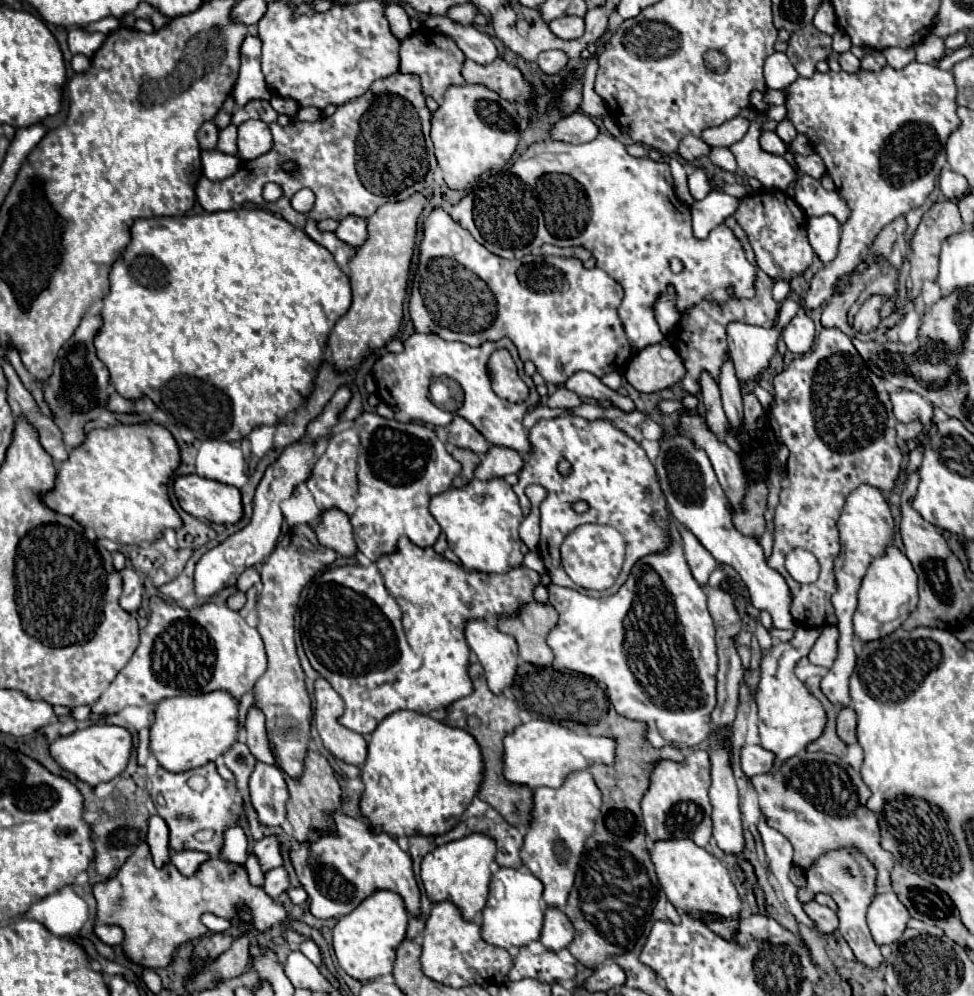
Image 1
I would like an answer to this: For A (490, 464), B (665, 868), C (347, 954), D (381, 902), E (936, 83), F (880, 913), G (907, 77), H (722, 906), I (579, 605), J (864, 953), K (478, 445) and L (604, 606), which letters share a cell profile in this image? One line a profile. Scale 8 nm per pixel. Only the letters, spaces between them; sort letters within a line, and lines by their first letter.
A
B H
C D
E G
F
I L
J
K

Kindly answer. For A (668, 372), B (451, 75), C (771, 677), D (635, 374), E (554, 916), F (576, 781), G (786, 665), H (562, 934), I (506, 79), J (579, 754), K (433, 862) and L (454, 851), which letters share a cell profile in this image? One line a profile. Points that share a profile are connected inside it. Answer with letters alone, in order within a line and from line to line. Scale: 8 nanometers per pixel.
A D
B
C G
E H
F
I
J
K L

